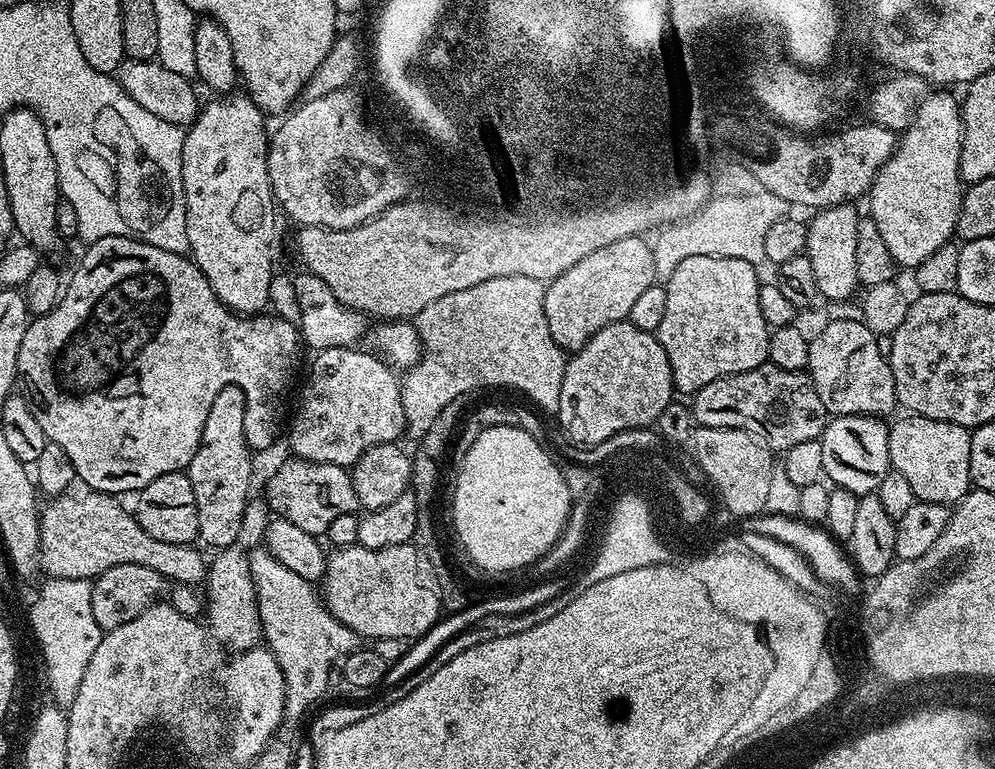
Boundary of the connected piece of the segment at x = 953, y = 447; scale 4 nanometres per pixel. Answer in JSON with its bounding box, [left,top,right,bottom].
[888,414,973,506]

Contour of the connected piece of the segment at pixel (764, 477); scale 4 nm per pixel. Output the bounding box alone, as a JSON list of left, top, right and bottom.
[690,426,774,518]

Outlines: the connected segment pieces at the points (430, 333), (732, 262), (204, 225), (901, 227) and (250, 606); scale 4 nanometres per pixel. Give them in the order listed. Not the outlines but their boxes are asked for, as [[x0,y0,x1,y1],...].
[[400,276,566,438],[654,257,770,394],[182,94,276,315],[866,90,964,270],[206,546,262,653]]

